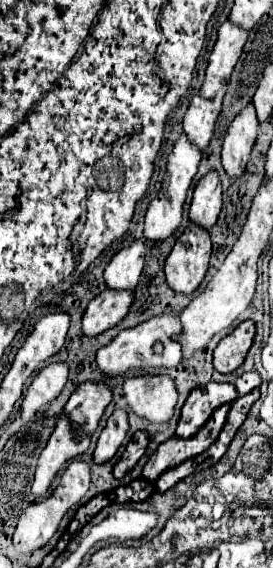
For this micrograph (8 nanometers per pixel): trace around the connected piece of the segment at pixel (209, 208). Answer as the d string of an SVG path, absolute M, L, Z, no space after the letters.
M207 173L205 177L199 179L193 191L193 201L189 207L191 223L209 231L217 223L219 211L221 211L221 183L217 173Z

